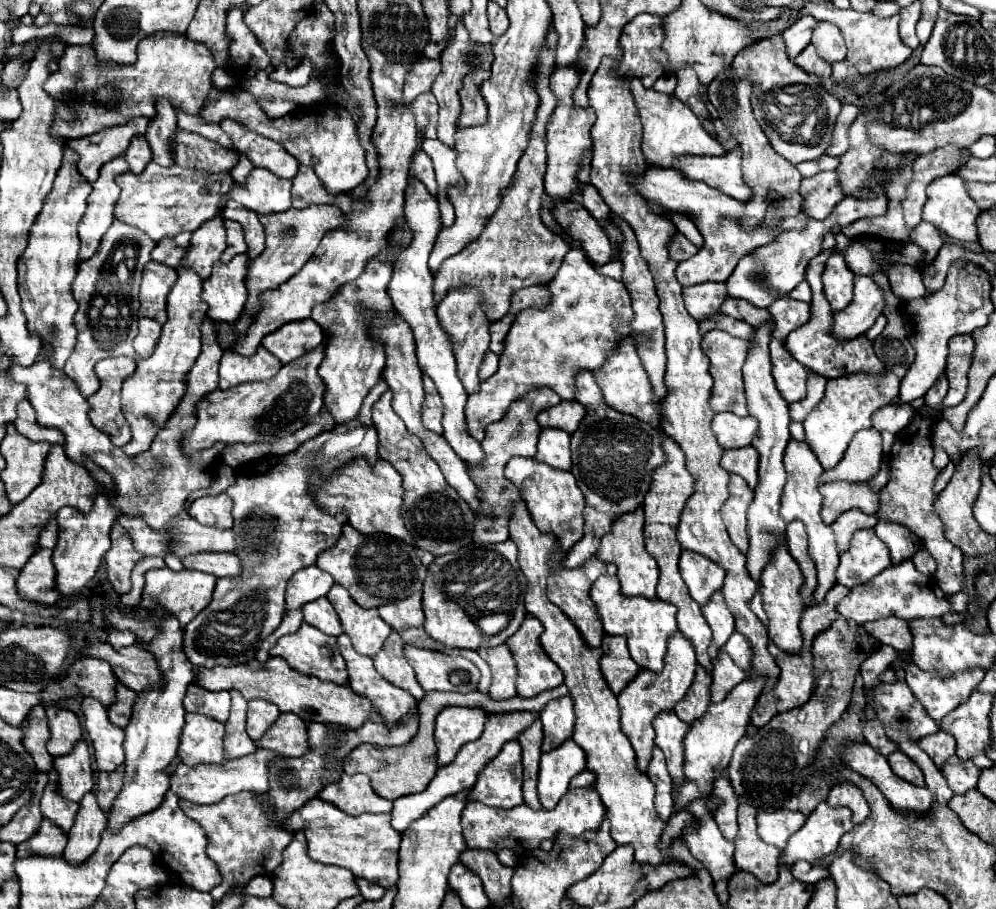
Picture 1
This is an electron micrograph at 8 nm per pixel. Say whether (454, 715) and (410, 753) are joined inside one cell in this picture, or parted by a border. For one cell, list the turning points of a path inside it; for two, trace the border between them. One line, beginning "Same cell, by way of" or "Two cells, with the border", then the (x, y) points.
Two cells, with the border (438, 767), (436, 765), (434, 731), (439, 712), (444, 710), (445, 706), (457, 705), (462, 707), (483, 707), (483, 710), (487, 713)

